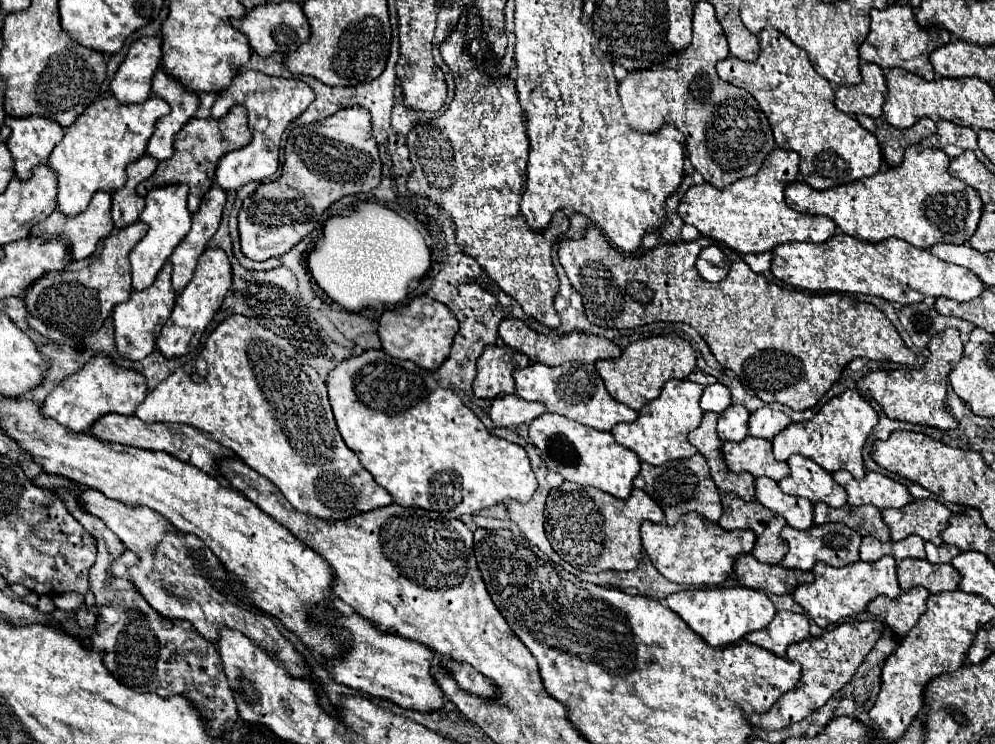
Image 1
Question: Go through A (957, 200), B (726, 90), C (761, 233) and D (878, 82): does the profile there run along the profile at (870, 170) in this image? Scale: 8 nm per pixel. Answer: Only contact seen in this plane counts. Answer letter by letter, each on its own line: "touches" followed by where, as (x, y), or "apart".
A: touches (837, 185)
B: touches (751, 96)
C: touches (798, 158)
D: touches (838, 108)

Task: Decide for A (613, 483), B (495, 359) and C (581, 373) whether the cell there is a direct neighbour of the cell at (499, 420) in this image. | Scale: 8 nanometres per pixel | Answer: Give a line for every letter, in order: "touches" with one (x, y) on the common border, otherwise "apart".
A: touches (537, 416)
B: touches (503, 394)
C: touches (532, 400)

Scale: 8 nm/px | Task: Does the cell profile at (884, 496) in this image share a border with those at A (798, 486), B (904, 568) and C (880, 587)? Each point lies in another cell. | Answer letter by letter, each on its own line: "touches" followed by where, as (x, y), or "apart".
A: touches (841, 486)
B: apart
C: apart

